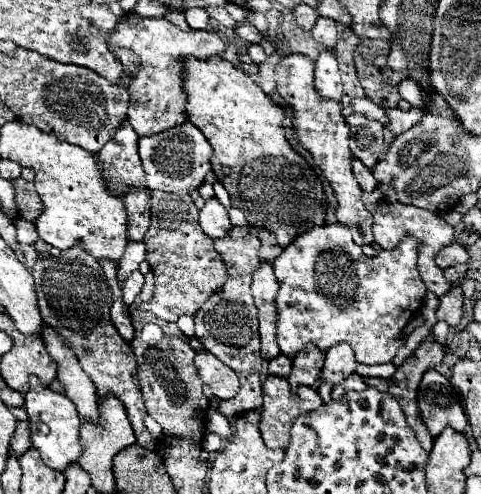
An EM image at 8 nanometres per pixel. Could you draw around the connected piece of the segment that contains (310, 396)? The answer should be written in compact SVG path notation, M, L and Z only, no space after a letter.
M269 375L269 377L265 379L265 383L263 383L263 397L265 397L265 403L263 403L263 411L261 411L259 431L261 431L263 443L265 443L269 449L287 449L287 445L289 445L289 429L291 429L293 419L295 419L297 415L315 411L317 407L323 405L323 399L319 397L319 393L317 393L315 389L301 385L301 389L291 391L287 379L283 379L283 377L273 377L273 375Z

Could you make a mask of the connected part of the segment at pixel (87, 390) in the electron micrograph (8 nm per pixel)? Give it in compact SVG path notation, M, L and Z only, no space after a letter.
M45 325L43 343L45 343L51 359L57 361L57 365L59 365L57 379L65 385L65 395L75 403L75 407L83 419L97 421L99 415L97 415L95 385L89 379L89 375L85 375L85 371L81 369L75 353L47 325Z

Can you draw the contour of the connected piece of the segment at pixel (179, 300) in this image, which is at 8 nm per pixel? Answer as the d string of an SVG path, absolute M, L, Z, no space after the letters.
M153 191L151 227L143 239L147 245L147 263L155 275L155 291L147 309L163 321L177 321L181 315L195 315L209 295L221 291L221 285L227 281L225 263L213 249L213 241L203 233L197 217L199 209L191 195Z

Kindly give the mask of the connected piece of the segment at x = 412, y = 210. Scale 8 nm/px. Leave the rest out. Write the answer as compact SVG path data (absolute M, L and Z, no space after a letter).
M377 185L375 191L371 193L363 193L363 201L369 209L369 213L373 215L373 237L375 237L375 243L381 247L381 249L393 249L405 235L413 235L417 237L423 245L419 249L419 271L421 271L421 279L423 283L427 285L429 291L433 291L435 295L443 297L451 287L453 283L447 281L443 277L443 271L435 265L435 255L439 253L439 249L447 247L451 241L453 241L453 235L455 235L455 229L445 223L439 215L427 211L427 209L419 209L419 207L411 207L411 205L403 205L397 201L395 197L395 191L391 185Z

